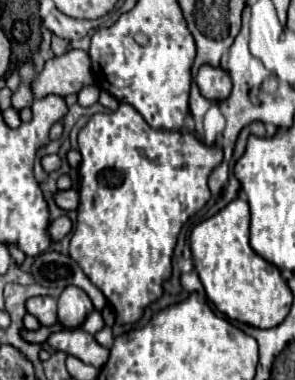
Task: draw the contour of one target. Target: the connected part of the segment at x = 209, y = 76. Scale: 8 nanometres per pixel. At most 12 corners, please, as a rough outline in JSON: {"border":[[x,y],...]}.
{"border":[[203,65],[197,85],[209,101],[231,95],[231,79],[219,67]]}

